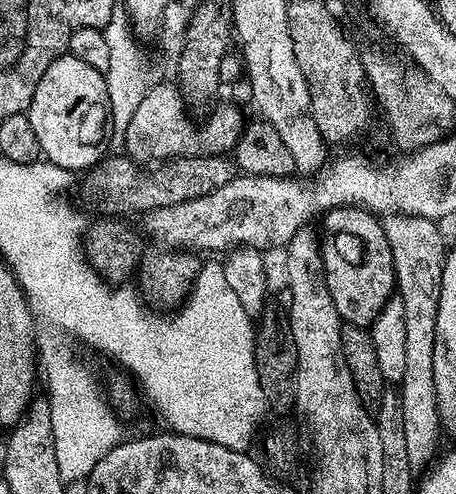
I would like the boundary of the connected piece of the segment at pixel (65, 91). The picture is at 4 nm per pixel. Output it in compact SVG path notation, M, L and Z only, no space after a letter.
M70 56L53 60L45 68L37 92L33 92L31 107L25 111L29 124L33 124L33 132L37 132L42 157L72 172L94 167L101 158L99 141L103 138L103 129L109 126L109 104L104 71L89 68L85 60Z

